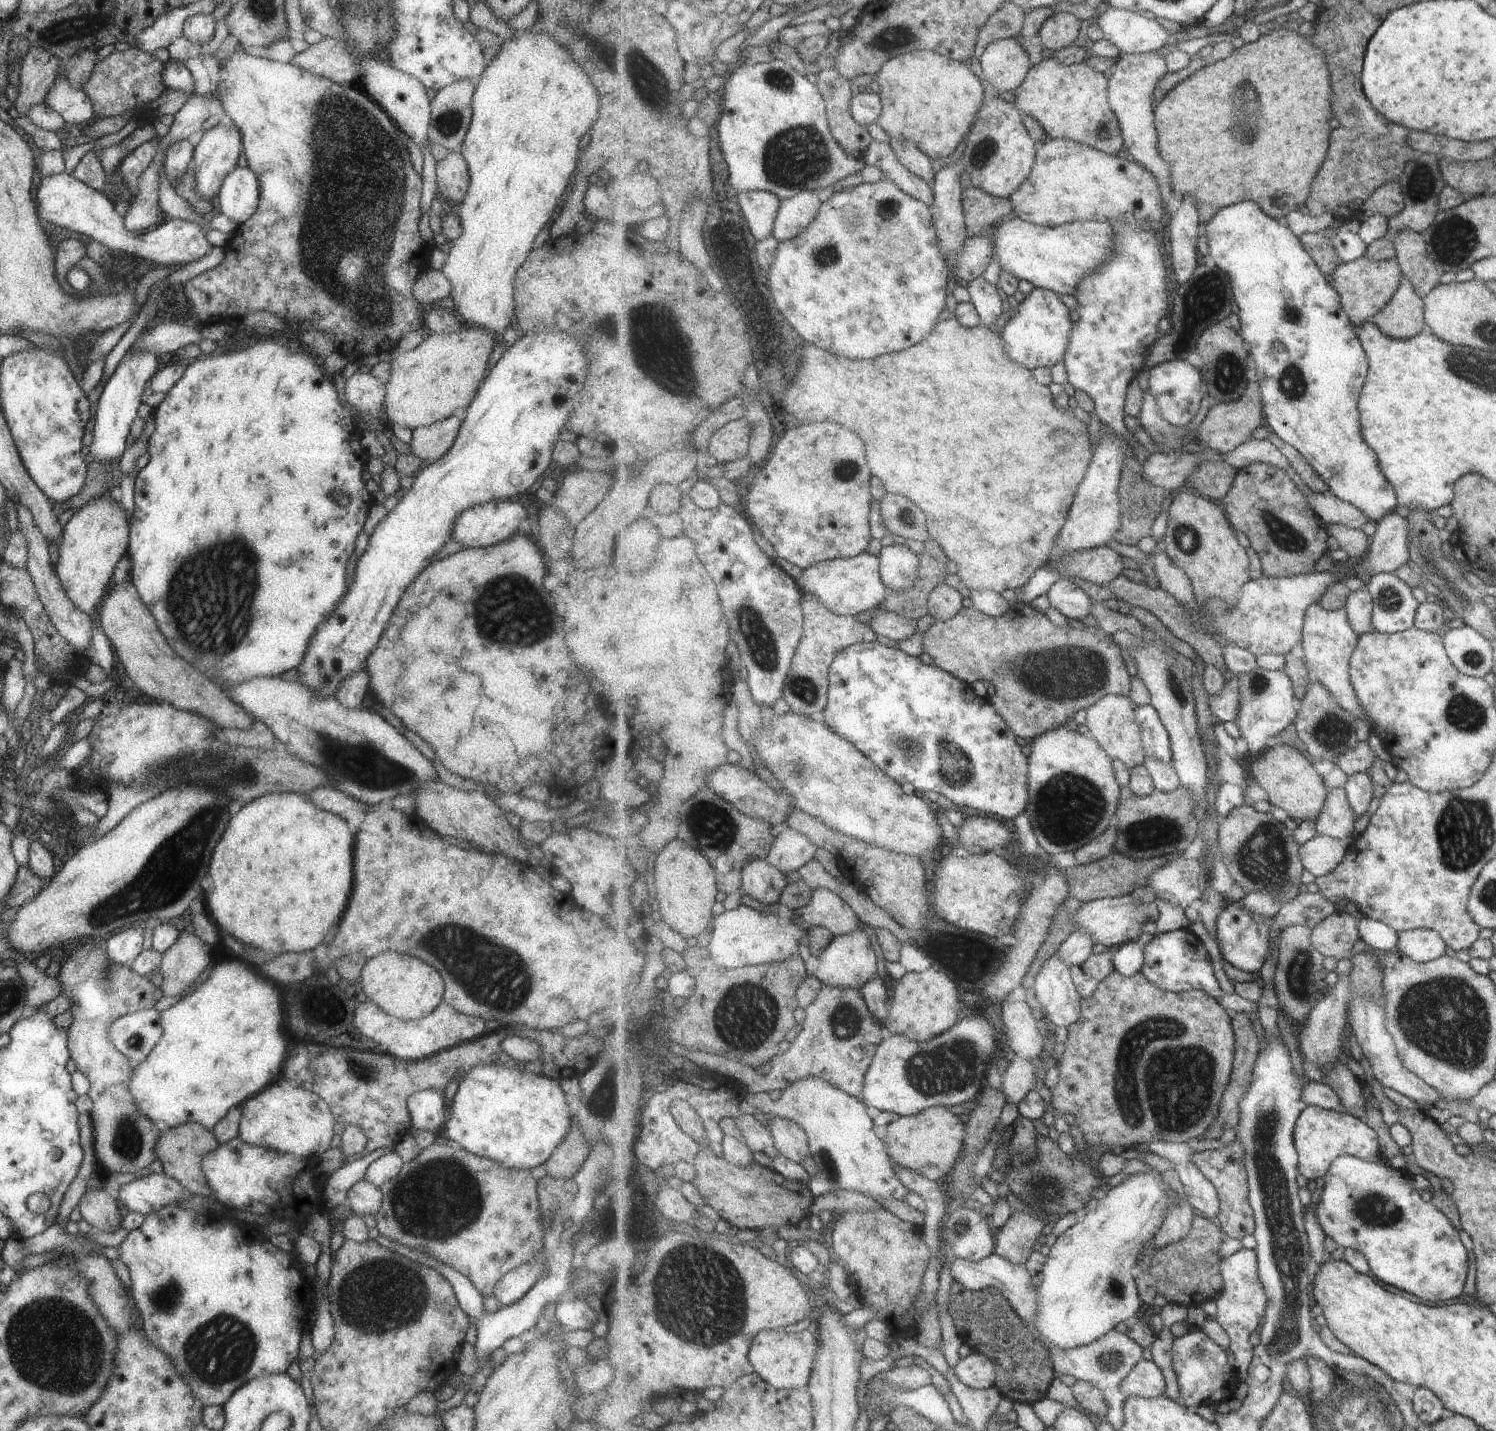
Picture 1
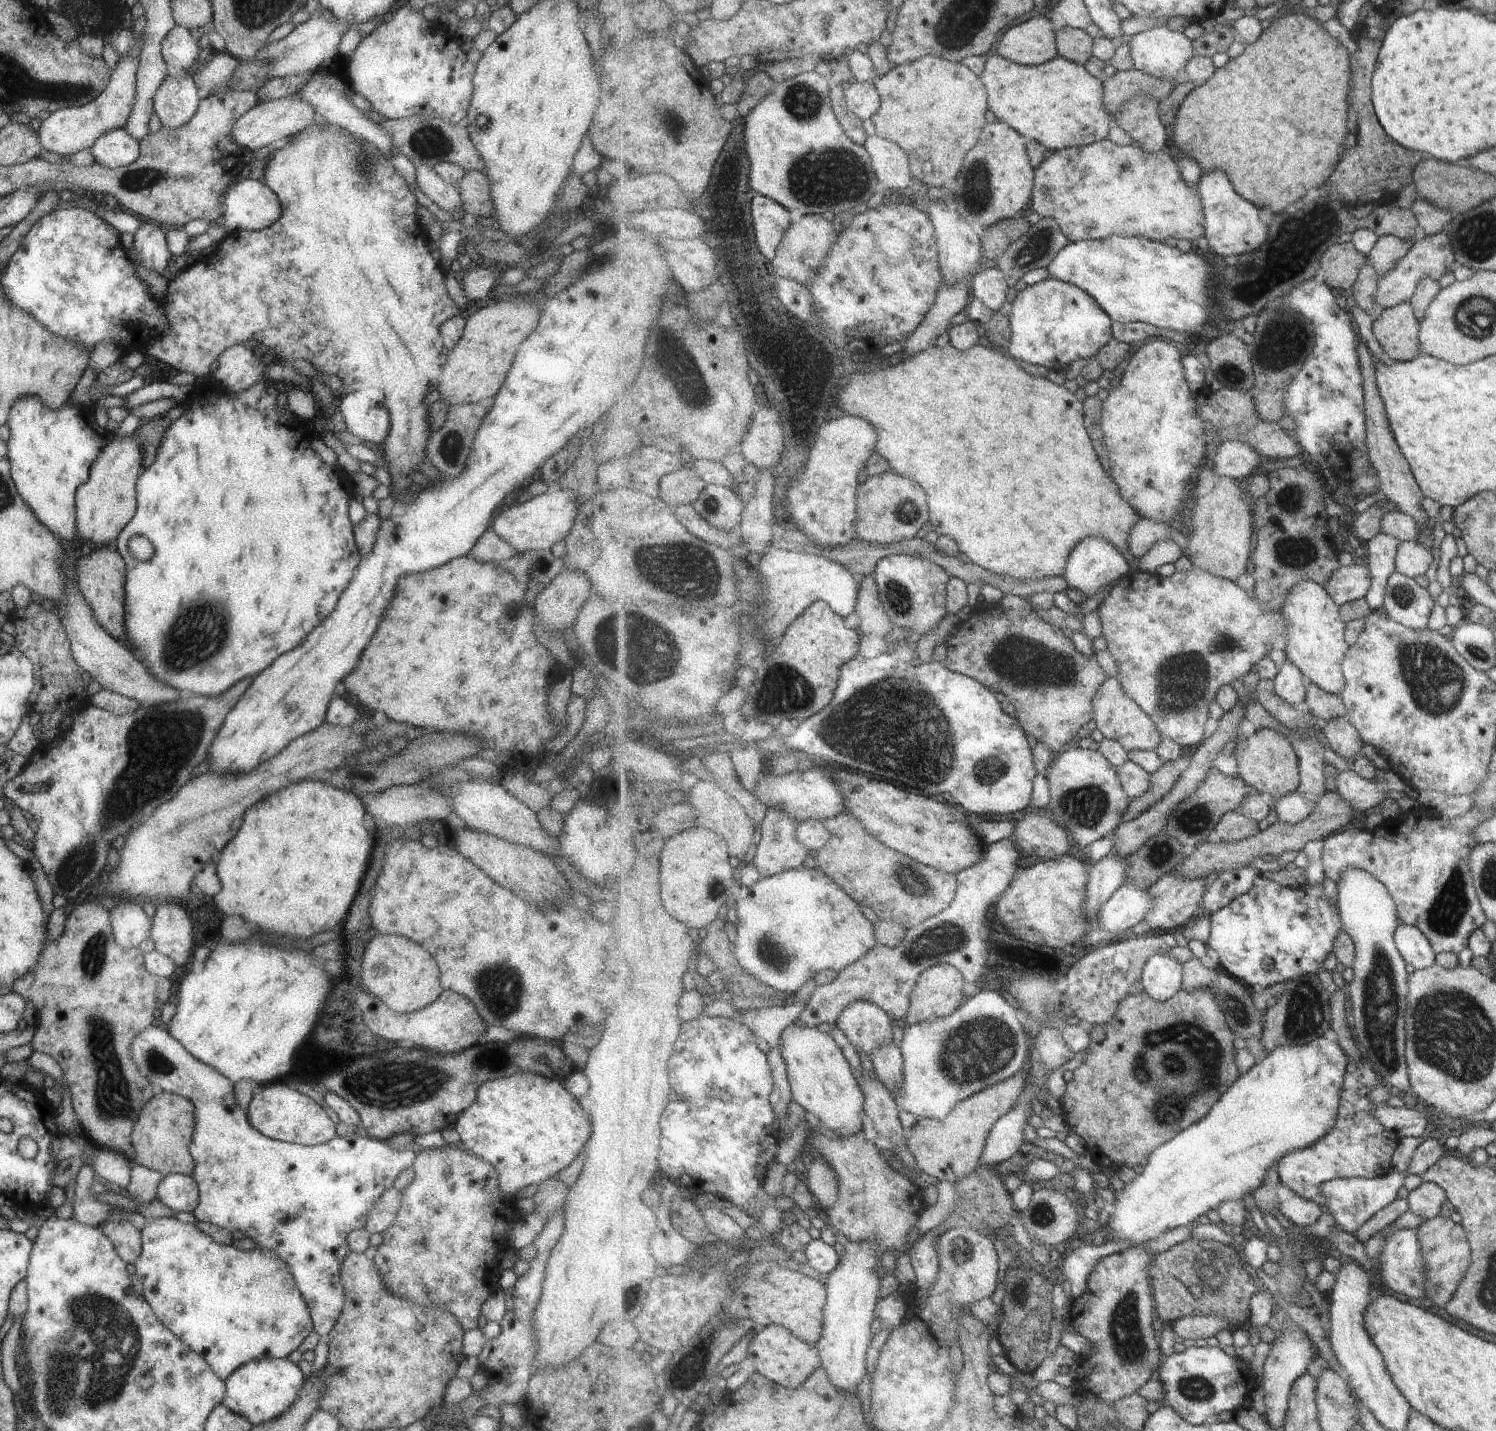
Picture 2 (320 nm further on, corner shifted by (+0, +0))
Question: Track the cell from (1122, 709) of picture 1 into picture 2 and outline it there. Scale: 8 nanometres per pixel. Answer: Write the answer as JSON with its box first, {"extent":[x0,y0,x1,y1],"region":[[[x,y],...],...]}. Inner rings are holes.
{"extent":[1094,677,1164,752],"region":[[[1116,677],[1107,679],[1094,698],[1094,722],[1096,728],[1108,739],[1117,740],[1128,752],[1136,750],[1155,751],[1162,743],[1164,736],[1153,719],[1139,706],[1135,699],[1125,694],[1124,686],[1121,686]]]}

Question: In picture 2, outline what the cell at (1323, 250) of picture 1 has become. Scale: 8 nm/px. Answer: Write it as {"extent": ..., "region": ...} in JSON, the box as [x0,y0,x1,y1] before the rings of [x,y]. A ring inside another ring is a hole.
{"extent":[1322,242,1368,293],"region":[[[1352,242],[1335,243],[1322,254],[1322,277],[1331,287],[1349,293],[1367,262],[1368,256],[1361,253]]]}

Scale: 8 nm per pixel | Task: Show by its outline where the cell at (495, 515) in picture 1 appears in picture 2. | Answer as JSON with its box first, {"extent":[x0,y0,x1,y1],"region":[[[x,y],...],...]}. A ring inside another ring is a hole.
{"extent":[489,487,577,554],"region":[[[553,487],[541,495],[530,497],[522,504],[498,512],[489,526],[519,554],[531,549],[547,550],[564,539],[573,524],[577,509],[576,494],[571,489]]]}

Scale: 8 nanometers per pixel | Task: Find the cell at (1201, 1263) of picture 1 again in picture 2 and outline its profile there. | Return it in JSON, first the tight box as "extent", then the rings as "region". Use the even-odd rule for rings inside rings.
{"extent":[1151,1236,1259,1331],"region":[[[1192,1236],[1154,1256],[1151,1276],[1155,1286],[1155,1298],[1159,1303],[1160,1318],[1164,1325],[1171,1326],[1184,1316],[1203,1315],[1225,1319],[1233,1328],[1240,1331],[1251,1318],[1251,1298],[1259,1292],[1253,1283],[1253,1274],[1243,1266],[1241,1256],[1235,1252],[1236,1245],[1221,1244],[1217,1241],[1195,1240]],[[1190,1285],[1198,1285],[1202,1296],[1195,1298]]]}

